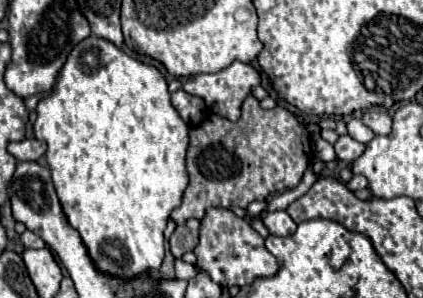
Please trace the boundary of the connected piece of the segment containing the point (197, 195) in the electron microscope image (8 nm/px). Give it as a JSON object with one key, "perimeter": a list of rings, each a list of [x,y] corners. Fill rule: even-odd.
{"perimeter":[[[247,97],[241,107],[241,119],[231,123],[215,113],[209,113],[207,119],[191,129],[191,143],[187,149],[187,175],[189,185],[183,193],[181,205],[171,213],[171,219],[181,225],[187,219],[201,219],[209,207],[247,207],[253,201],[263,201],[269,195],[283,193],[285,189],[293,189],[299,185],[309,161],[311,161],[311,145],[307,143],[307,155],[303,145],[303,127],[287,109],[263,109],[259,99]]]}

